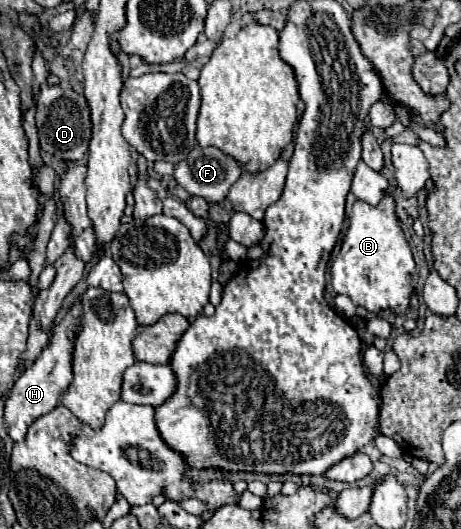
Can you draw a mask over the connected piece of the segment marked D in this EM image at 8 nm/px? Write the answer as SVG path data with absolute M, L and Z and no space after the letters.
M42 85L40 93L36 97L36 127L38 127L38 135L40 135L40 147L42 151L60 157L64 161L78 161L84 157L84 153L88 151L88 141L90 141L90 111L86 105L86 99L82 95L78 95L72 89L62 89L60 85Z

